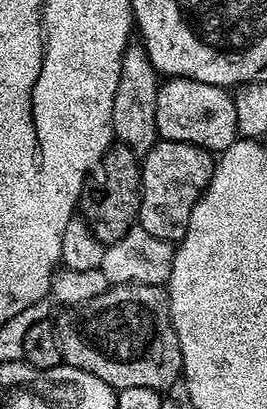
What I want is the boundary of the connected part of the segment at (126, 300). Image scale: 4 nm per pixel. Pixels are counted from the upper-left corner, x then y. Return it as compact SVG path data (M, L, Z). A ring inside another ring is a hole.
M111 285L104 293L97 295L97 299L64 308L62 312L59 318L54 318L53 324L63 364L89 371L89 375L97 375L97 379L109 383L116 391L147 387L161 393L170 390L180 380L183 368L181 347L171 322L171 302L160 286Z

